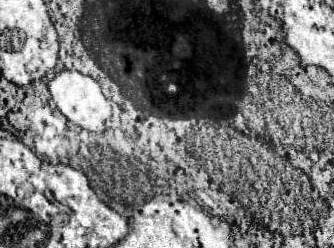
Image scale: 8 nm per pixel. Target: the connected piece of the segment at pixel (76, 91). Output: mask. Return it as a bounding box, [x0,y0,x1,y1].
[49,70,111,132]

